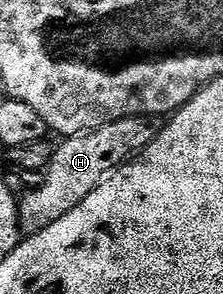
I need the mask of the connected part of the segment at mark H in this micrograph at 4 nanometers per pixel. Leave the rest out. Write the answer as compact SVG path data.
M126 118L105 124L88 134L72 134L62 139L63 143L55 146L55 154L51 157L43 183L36 190L18 199L19 228L24 235L30 236L49 228L49 224L61 220L65 212L73 212L85 196L93 188L101 184L101 180L109 172L123 165L132 156L141 153L155 139L157 126L154 121L145 118Z

